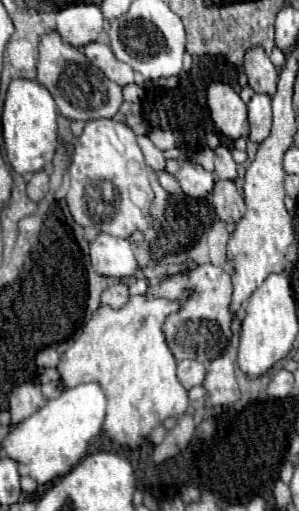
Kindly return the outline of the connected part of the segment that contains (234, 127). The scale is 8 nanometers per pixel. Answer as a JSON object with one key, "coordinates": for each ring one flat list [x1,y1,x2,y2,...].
{"coordinates":[[213,83,207,89,207,103,211,109,211,117,217,129,229,137,239,139,249,135,247,123,247,105,241,101,239,93,235,93,225,83]]}

